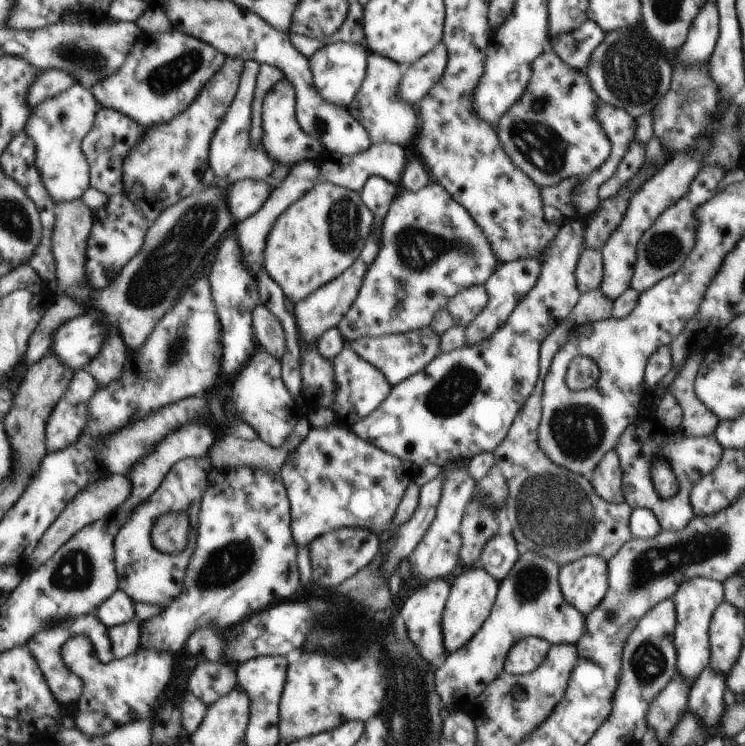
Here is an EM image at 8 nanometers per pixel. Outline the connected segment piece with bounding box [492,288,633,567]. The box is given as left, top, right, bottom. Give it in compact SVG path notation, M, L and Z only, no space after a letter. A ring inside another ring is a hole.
M599 288L579 296L577 305L567 319L542 342L539 352L539 381L514 418L506 438L492 451L495 464L508 484L506 514L518 547L550 558L561 567L576 562L584 555L600 556L608 562L633 537L630 532L630 515L633 509L627 502L612 504L600 498L588 478L554 464L538 446L538 426L542 420L541 398L553 358L568 342L572 327L609 319L613 315L612 309L612 300L608 300Z

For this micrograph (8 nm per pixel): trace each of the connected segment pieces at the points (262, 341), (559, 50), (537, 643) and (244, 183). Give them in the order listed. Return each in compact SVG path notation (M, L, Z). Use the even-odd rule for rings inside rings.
M256 305L254 309L253 333L259 349L262 346L279 361L286 354L286 336L280 320L265 306Z
M592 19L568 32L560 34L556 38L549 38L548 51L554 50L554 54L568 66L572 66L578 72L586 72L592 53L604 40L605 32Z
M524 638L510 648L503 670L513 675L534 672L546 658L550 647L551 644L543 638Z
M240 179L226 190L226 206L235 222L256 214L270 196L270 186L262 180Z

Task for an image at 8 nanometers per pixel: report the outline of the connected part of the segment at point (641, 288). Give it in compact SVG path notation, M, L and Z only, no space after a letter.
M703 166L696 174L696 178L692 180L688 192L678 202L667 208L644 232L638 243L637 259L631 280L631 287L634 290L643 293L660 282L662 278L666 278L682 268L684 260L688 258L688 254L692 252L692 248L696 244L696 224L698 224L696 208L716 194L716 188L726 173L726 168L722 168L722 166Z

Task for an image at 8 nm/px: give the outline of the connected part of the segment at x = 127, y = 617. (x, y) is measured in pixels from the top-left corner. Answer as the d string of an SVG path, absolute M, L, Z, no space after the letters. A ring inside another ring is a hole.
M118 590L99 606L95 615L107 629L112 628L136 619L134 603L123 590Z

